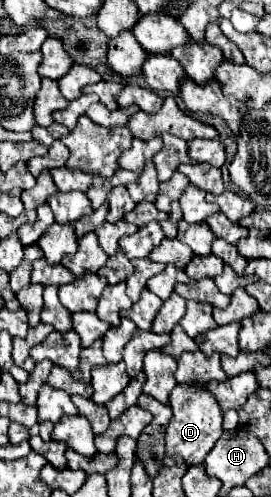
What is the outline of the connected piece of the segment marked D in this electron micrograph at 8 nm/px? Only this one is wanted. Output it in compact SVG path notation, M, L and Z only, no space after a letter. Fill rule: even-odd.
M175 387L169 395L169 405L173 409L173 417L167 425L167 455L181 455L185 465L201 465L205 455L211 451L215 441L223 433L223 413L217 407L217 401L207 391L193 391L191 387Z

